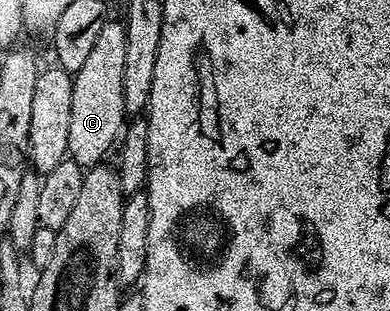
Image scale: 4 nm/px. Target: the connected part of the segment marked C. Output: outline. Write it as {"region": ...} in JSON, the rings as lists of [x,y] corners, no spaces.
{"region":[[[104,22],[93,50],[81,69],[74,72],[73,110],[69,112],[69,145],[67,154],[84,169],[100,166],[111,146],[124,133],[125,120],[125,39],[126,26],[122,22]]]}

